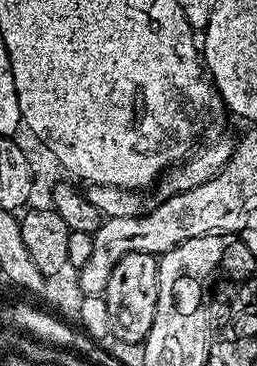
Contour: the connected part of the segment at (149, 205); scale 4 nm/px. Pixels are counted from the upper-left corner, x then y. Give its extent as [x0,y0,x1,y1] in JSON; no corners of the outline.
[84,134,235,218]

